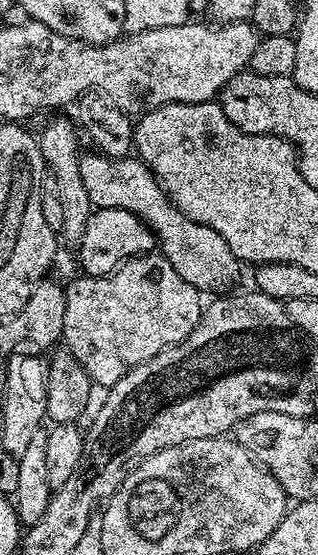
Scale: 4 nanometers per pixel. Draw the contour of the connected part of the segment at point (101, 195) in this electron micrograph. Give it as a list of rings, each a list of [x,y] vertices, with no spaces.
[[[90,150],[87,156],[86,153],[79,155],[78,161],[80,162],[80,179],[84,182],[84,190],[94,208],[119,208],[139,216],[143,222],[154,229],[157,243],[160,245],[161,255],[165,256],[168,262],[172,262],[172,270],[176,270],[176,274],[180,274],[180,278],[184,278],[184,282],[188,282],[199,292],[203,294],[209,294],[209,292],[214,292],[210,294],[222,294],[233,289],[230,287],[238,280],[240,261],[232,254],[232,250],[228,250],[228,242],[224,242],[224,238],[220,238],[220,234],[216,234],[216,230],[212,230],[182,213],[170,201],[166,191],[162,189],[161,184],[158,183],[148,165],[143,164],[137,158],[111,158],[94,150]]]

